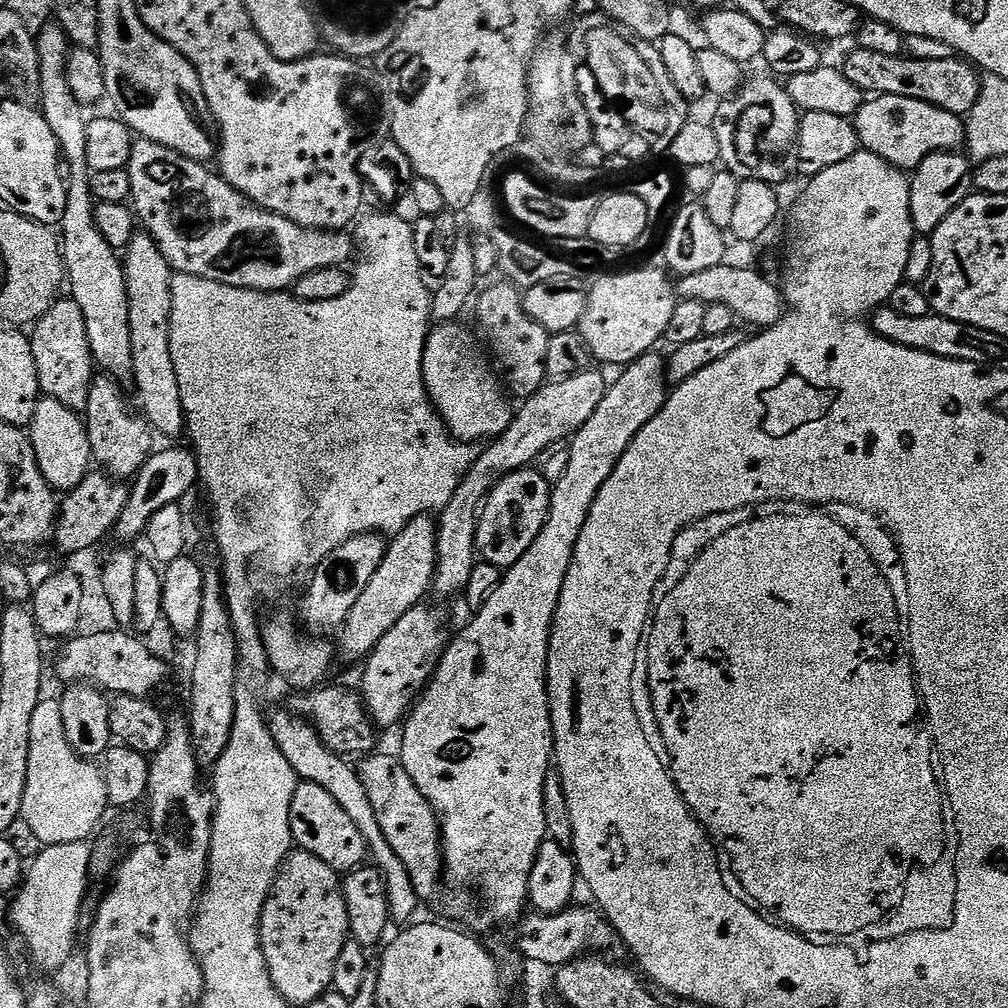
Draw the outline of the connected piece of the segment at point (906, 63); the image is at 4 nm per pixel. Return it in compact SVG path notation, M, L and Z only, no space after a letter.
M859 46L853 49L845 58L844 64L842 63L842 71L844 76L865 94L914 98L918 102L938 106L938 110L946 110L961 118L967 117L967 112L968 115L975 113L982 76L969 61L954 56L937 60L913 60L907 54L874 54L874 50Z

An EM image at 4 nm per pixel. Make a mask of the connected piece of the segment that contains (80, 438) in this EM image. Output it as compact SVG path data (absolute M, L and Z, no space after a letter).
M44 396L34 406L34 418L32 423L27 425L26 431L32 439L42 478L46 478L48 485L57 493L71 492L78 486L78 482L82 482L82 478L88 475L93 459L88 426L84 423L81 413L62 406L62 402L54 398Z

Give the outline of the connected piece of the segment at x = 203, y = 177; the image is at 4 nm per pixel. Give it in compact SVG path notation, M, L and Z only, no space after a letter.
M140 138L132 146L132 153L128 159L126 169L130 174L130 190L132 191L130 204L134 209L134 215L137 221L142 225L143 231L154 238L158 250L162 250L162 254L166 258L168 265L172 268L173 273L181 272L182 274L197 276L198 278L210 278L214 282L222 282L226 286L253 288L259 292L282 292L295 286L298 278L306 278L306 274L314 274L314 270L339 268L347 265L346 262L351 258L352 252L354 256L354 240L347 231L323 232L317 228L303 228L302 226L298 226L278 214L268 212L265 208L259 208L257 204L250 203L242 193L234 190L234 186L230 186L220 177L219 171L212 169L211 172L208 167L209 165L207 163L186 158L182 154L178 154L174 150L162 146L158 142L150 142L149 140Z

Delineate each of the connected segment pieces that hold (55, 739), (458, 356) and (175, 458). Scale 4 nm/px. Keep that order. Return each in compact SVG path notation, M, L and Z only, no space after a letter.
M41 699L40 705L34 710L34 718L30 718L30 762L26 766L26 790L20 807L21 819L10 826L6 838L14 850L18 850L20 859L31 862L36 859L42 846L49 844L65 844L88 840L91 832L100 824L104 811L109 811L110 805L106 798L106 782L104 773L96 768L91 759L77 755L66 742L66 732L62 730L62 710L59 699Z
M444 322L429 331L423 352L424 387L454 440L461 443L477 443L483 441L482 438L492 440L506 431L514 410L491 373L473 331L459 324Z
M187 447L184 448L168 448L165 452L156 450L149 456L148 461L142 466L142 470L138 470L138 474L131 481L128 489L128 501L116 522L115 535L120 535L124 540L132 540L135 536L143 537L150 518L154 518L154 514L158 514L158 510L162 510L162 506L180 504L183 496L195 484L197 487L198 473L195 455Z

